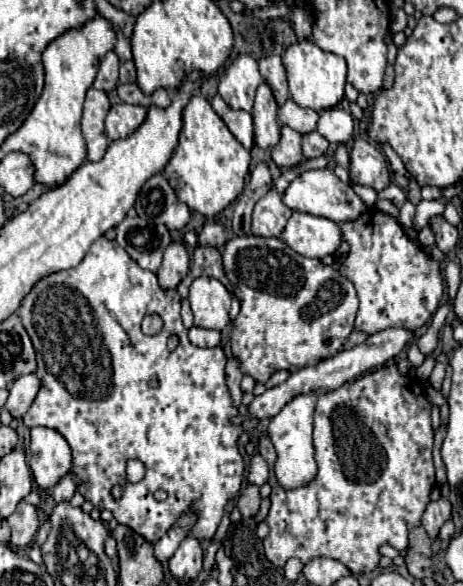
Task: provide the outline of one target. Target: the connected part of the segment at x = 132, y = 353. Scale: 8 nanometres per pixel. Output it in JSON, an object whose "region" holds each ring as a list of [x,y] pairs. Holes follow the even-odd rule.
{"region":[[[99,237],[89,253],[85,255],[85,259],[75,267],[75,269],[67,269],[67,271],[57,271],[53,275],[47,275],[45,279],[37,281],[33,285],[33,291],[29,293],[29,297],[25,297],[25,307],[21,307],[17,313],[33,341],[33,347],[35,347],[35,353],[37,353],[37,377],[41,381],[41,389],[33,401],[33,405],[29,407],[29,411],[25,413],[23,417],[23,423],[27,427],[37,427],[37,425],[43,425],[43,427],[51,427],[51,429],[57,429],[71,445],[71,451],[73,451],[73,471],[77,473],[79,477],[79,491],[81,495],[91,501],[95,505],[95,509],[103,511],[103,509],[109,509],[113,513],[113,517],[121,523],[121,525],[127,525],[131,527],[133,531],[137,531],[139,535],[143,535],[149,543],[157,543],[169,529],[171,525],[177,521],[177,517],[187,511],[187,509],[193,509],[199,519],[197,523],[193,525],[191,533],[193,537],[201,539],[201,541],[209,541],[219,523],[221,523],[221,517],[225,513],[225,505],[229,503],[229,499],[235,499],[239,495],[239,489],[241,489],[241,481],[243,481],[243,457],[239,455],[239,449],[237,449],[237,439],[241,435],[241,427],[239,425],[231,425],[229,419],[233,415],[237,415],[237,409],[233,407],[231,403],[231,397],[229,397],[229,391],[227,391],[227,385],[225,385],[225,363],[227,363],[227,357],[223,353],[221,347],[213,347],[213,349],[201,349],[201,347],[195,347],[189,343],[187,339],[187,329],[183,327],[181,323],[181,315],[179,315],[179,309],[181,309],[181,297],[177,295],[177,291],[173,289],[161,289],[159,283],[157,283],[157,275],[151,273],[151,271],[145,271],[141,267],[137,267],[137,263],[133,263],[133,259],[127,255],[127,251],[123,247],[117,247],[117,241],[111,241],[107,237]],[[147,313],[157,313],[161,315],[161,319],[165,321],[165,329],[155,335],[155,337],[147,337],[141,333],[141,319],[147,315]],[[125,319],[131,319],[131,327],[125,331],[121,331],[121,327],[117,327],[117,321],[119,323],[125,323]],[[169,335],[177,335],[179,337],[179,345],[175,351],[169,351],[167,349],[167,339]],[[151,377],[157,377],[159,379],[159,385],[157,387],[149,387],[149,379]],[[127,459],[139,459],[143,461],[145,465],[145,477],[139,481],[139,483],[127,483],[125,481],[125,463]],[[113,485],[123,485],[123,497],[119,501],[115,501],[111,497],[111,487]],[[157,489],[163,489],[167,493],[167,499],[165,501],[157,501],[153,497],[153,493]]]}

